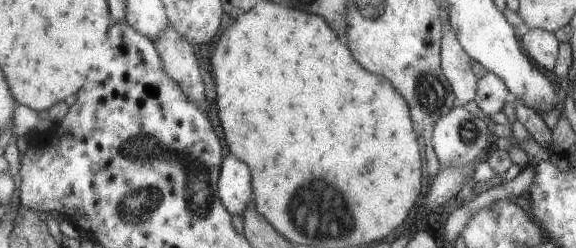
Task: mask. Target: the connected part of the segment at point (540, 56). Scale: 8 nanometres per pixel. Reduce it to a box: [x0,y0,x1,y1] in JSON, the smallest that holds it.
[519,28,557,70]

